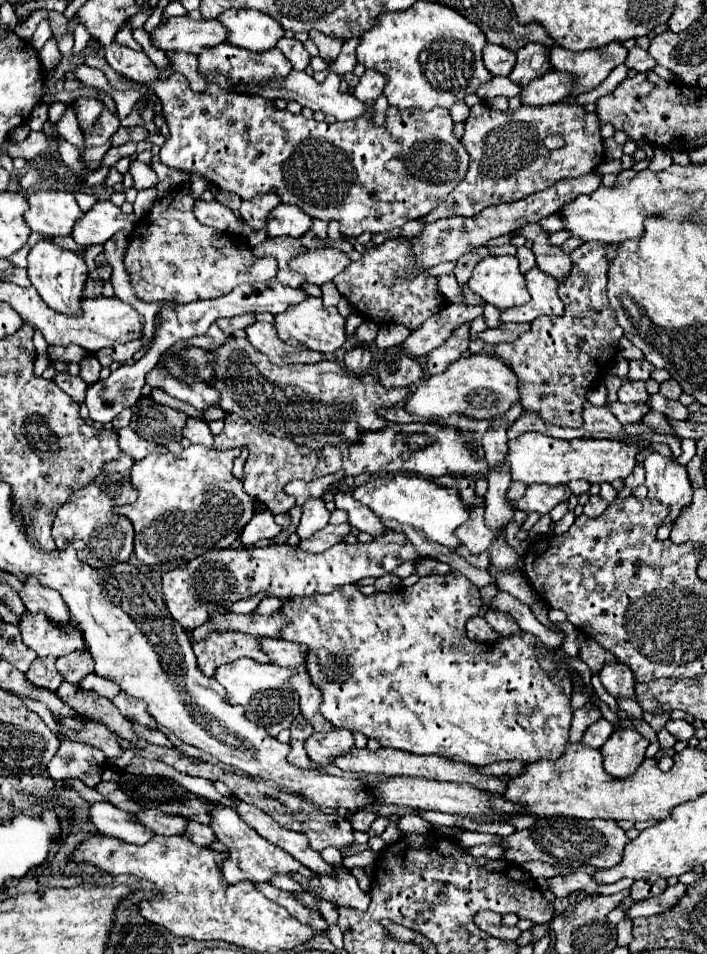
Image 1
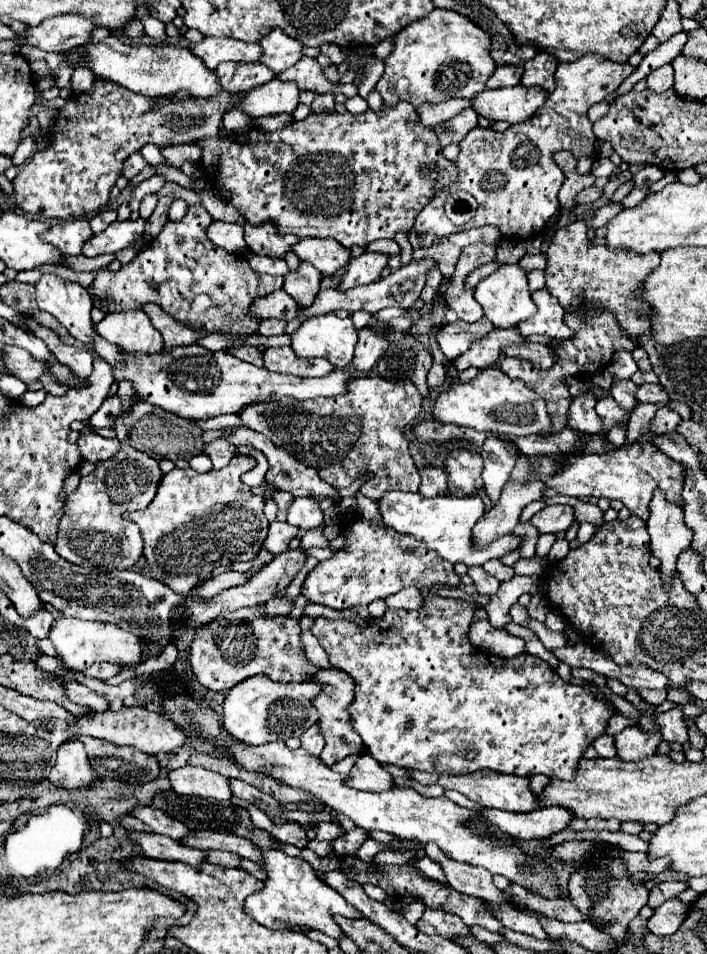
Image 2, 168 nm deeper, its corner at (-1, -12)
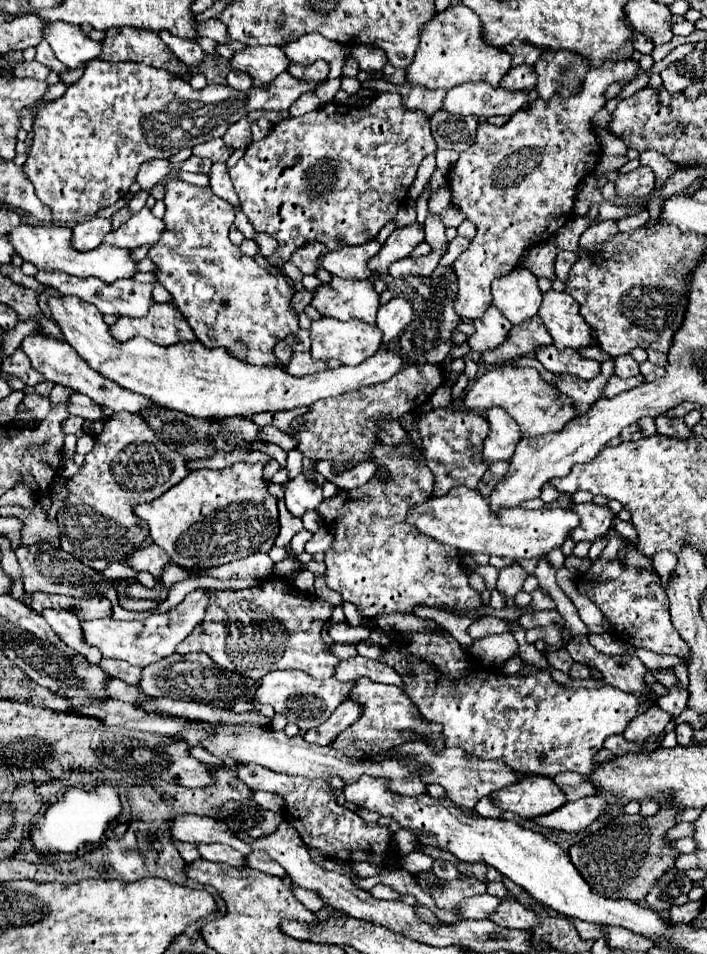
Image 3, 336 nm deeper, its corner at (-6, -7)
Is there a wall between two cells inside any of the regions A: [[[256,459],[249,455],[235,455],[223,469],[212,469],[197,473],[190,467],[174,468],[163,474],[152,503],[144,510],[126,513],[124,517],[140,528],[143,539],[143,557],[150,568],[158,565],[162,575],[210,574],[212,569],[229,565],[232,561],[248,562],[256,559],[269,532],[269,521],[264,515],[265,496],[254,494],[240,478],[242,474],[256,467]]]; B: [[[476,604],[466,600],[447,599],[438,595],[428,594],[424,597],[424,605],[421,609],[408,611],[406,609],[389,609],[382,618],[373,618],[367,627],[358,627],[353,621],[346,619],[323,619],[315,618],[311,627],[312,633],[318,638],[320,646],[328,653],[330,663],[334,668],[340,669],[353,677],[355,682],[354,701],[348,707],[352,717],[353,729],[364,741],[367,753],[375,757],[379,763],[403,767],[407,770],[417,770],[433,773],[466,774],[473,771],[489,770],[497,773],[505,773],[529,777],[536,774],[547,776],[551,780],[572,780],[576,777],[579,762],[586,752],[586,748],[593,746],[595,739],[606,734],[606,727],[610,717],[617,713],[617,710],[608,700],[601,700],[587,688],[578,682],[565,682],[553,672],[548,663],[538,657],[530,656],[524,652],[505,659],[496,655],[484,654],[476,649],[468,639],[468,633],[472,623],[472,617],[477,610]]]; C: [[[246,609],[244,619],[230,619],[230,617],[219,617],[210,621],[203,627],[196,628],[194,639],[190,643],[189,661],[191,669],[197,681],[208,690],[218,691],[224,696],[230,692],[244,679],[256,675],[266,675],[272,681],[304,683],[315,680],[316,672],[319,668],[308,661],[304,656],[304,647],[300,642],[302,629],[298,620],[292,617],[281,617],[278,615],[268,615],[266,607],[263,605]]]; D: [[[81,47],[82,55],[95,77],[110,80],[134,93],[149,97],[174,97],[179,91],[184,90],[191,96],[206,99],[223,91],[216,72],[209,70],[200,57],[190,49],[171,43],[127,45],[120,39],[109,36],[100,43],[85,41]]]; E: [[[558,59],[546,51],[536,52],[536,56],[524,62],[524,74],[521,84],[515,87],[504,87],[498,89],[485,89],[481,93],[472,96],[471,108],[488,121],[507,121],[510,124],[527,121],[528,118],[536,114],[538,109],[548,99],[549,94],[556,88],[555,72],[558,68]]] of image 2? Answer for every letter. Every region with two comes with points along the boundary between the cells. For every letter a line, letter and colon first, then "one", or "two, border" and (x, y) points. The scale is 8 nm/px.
A: one
B: one
C: one
D: one
E: two, border (520, 84), (525, 86), (535, 85), (549, 93)

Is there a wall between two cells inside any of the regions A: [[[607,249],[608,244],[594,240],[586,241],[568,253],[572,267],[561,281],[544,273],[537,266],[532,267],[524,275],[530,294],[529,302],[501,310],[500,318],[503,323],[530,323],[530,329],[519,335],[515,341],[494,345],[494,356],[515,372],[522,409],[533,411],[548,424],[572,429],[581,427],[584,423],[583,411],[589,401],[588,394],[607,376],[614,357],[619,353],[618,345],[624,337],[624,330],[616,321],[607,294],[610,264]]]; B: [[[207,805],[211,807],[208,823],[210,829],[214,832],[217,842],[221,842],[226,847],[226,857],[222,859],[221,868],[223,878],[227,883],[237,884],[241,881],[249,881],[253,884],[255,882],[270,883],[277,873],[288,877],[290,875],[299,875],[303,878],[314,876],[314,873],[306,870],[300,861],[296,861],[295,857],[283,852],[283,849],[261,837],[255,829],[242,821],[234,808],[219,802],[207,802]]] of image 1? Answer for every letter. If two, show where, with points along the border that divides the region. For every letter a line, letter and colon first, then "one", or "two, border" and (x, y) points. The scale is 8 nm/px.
A: two, border (558, 281), (556, 291), (562, 302), (563, 314), (537, 316), (530, 323)
B: one

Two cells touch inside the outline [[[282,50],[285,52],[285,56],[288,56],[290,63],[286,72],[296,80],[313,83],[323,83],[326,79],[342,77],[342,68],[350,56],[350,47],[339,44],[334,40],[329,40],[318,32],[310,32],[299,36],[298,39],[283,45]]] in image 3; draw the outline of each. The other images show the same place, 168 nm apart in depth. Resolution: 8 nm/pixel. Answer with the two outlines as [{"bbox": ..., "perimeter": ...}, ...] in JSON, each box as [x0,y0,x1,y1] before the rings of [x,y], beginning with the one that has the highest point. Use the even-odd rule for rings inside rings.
[{"bbox":[282,32,350,79],"perimeter":[[[310,32],[282,46],[289,63],[309,65],[319,60],[329,64],[328,79],[342,77],[342,68],[350,56],[350,47],[339,44],[321,36],[318,32]]]},{"bbox":[286,60,329,83],"perimeter":[[[319,60],[309,65],[290,63],[286,72],[296,80],[323,83],[324,80],[328,79],[329,69],[326,60]]]}]

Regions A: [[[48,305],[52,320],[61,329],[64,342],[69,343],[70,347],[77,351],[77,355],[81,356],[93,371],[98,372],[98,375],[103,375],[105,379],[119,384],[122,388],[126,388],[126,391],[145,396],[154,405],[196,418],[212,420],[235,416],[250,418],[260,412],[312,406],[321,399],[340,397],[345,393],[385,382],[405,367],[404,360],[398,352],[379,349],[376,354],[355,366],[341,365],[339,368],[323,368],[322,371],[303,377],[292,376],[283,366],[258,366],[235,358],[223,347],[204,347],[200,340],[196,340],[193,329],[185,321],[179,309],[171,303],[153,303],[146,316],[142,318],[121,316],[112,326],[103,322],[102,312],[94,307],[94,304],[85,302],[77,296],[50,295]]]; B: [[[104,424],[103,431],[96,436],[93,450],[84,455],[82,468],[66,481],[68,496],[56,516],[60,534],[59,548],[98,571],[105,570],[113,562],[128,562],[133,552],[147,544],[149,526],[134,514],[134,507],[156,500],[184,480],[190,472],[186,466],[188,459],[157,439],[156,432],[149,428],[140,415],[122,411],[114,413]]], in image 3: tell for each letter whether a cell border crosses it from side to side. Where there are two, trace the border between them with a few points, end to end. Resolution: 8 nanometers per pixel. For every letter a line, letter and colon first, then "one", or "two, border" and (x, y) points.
A: two, border (110, 326), (109, 333), (121, 341), (143, 336), (166, 346), (195, 340)
B: one

